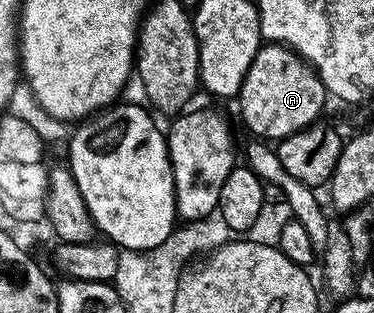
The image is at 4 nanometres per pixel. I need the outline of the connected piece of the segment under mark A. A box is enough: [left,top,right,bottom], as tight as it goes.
[237,42,329,141]

